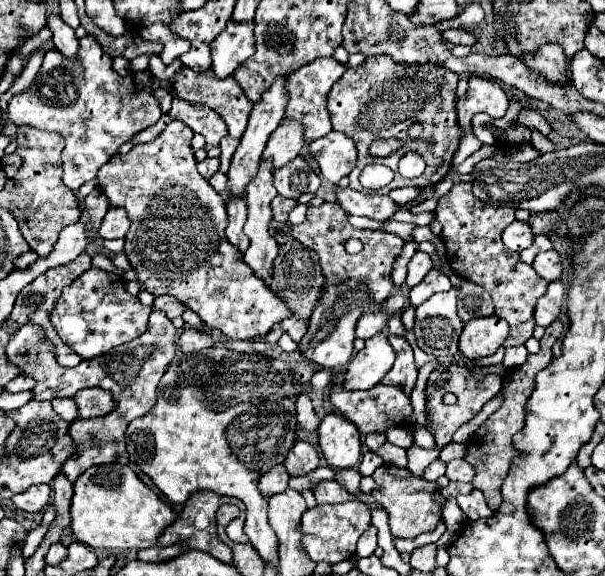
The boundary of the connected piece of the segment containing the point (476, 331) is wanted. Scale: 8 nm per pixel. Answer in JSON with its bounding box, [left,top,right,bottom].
[460,316,508,360]

